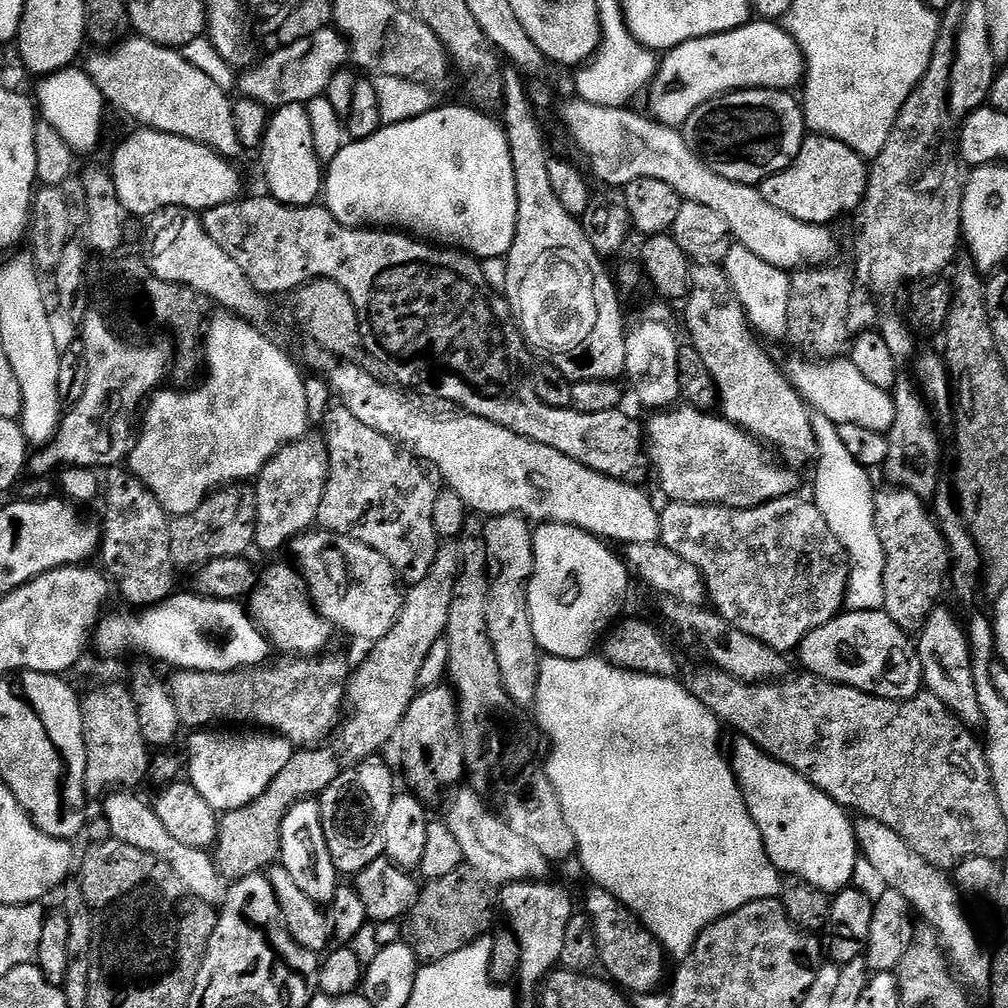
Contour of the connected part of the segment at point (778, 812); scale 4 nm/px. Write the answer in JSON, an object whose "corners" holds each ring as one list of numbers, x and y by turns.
{"corners":[[737,735,735,739,732,752,730,748,732,772,750,810,750,818,762,834,764,849,773,866,785,877,797,876,799,880,810,882,810,886,818,886,818,890,829,894,849,887,853,883,852,875,856,872,858,861,856,830,853,821,848,821,849,813,835,804,825,792,815,788,805,776,766,755,754,742,750,742,750,738]]}

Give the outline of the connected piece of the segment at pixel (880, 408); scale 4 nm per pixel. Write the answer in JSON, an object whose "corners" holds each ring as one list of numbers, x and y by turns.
{"corners":[[799,358,786,364,786,375,800,396,813,409,834,423,866,426,866,430,878,430,887,434,894,422,895,399,889,393,878,390,854,367,851,359,841,358,827,362,813,362,808,358]]}

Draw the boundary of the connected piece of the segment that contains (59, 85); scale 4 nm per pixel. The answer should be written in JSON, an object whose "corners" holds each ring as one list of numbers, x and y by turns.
{"corners":[[65,70,56,72,55,75,41,79,40,84,40,104,38,100,38,112,50,126,58,130,66,138,66,142,72,146,72,151,77,154,92,152,96,148,96,143,104,136,104,108,106,101,104,95,94,86,94,82,88,79,87,71]]}

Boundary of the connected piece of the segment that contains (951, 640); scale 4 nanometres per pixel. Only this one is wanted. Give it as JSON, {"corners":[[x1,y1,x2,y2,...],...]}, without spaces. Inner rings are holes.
{"corners":[[944,607,933,608,915,641,918,658,922,662,924,688,934,693,962,724,976,726,982,721,982,706,978,702,978,686,974,686,968,633,962,620]]}

